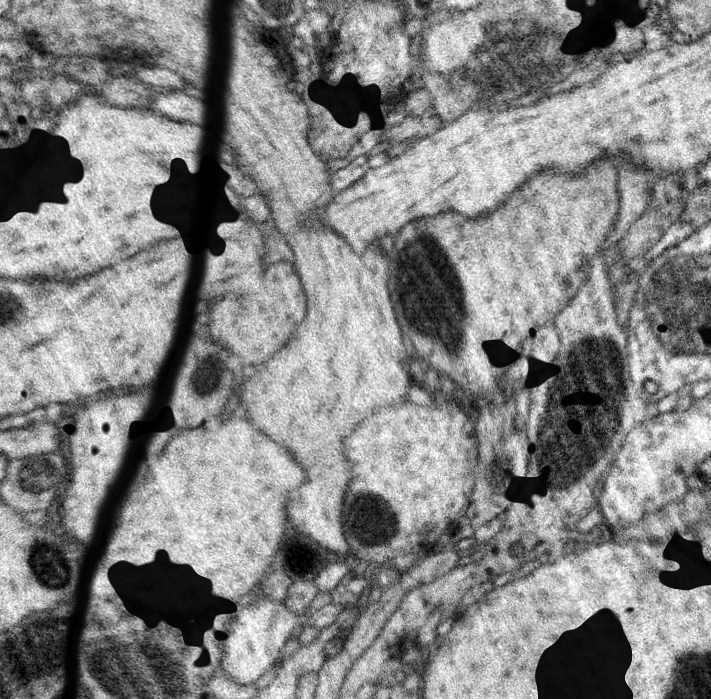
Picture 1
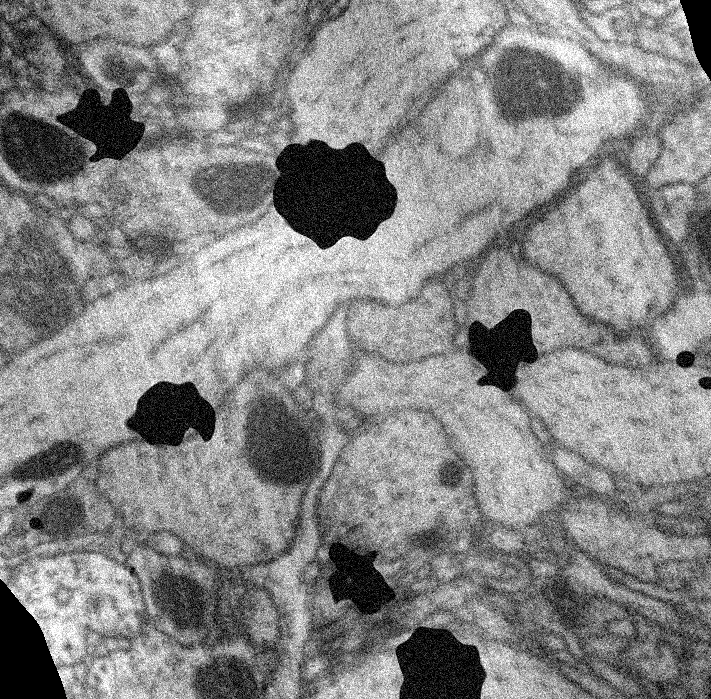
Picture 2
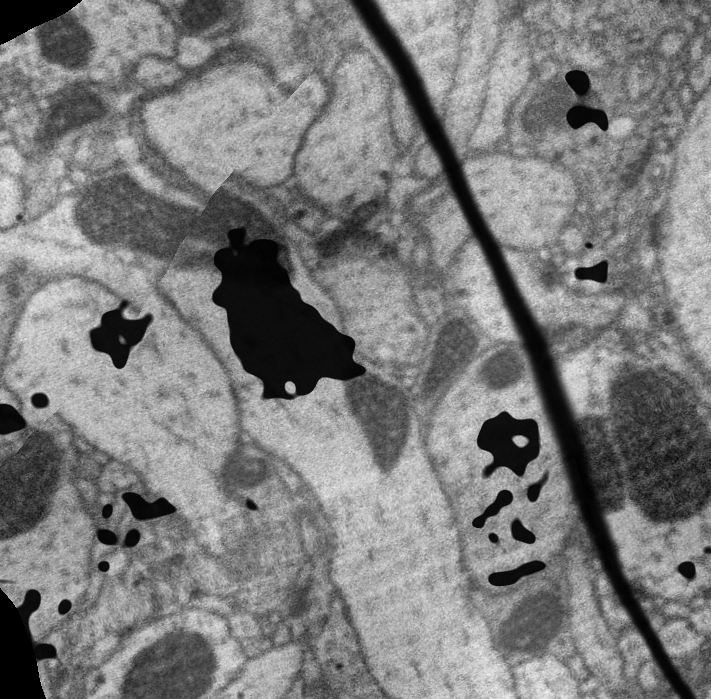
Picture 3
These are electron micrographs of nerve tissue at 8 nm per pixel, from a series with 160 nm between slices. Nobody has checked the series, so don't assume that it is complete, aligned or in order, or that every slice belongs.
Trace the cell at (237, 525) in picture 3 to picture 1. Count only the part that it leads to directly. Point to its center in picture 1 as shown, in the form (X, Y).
(122, 177)

